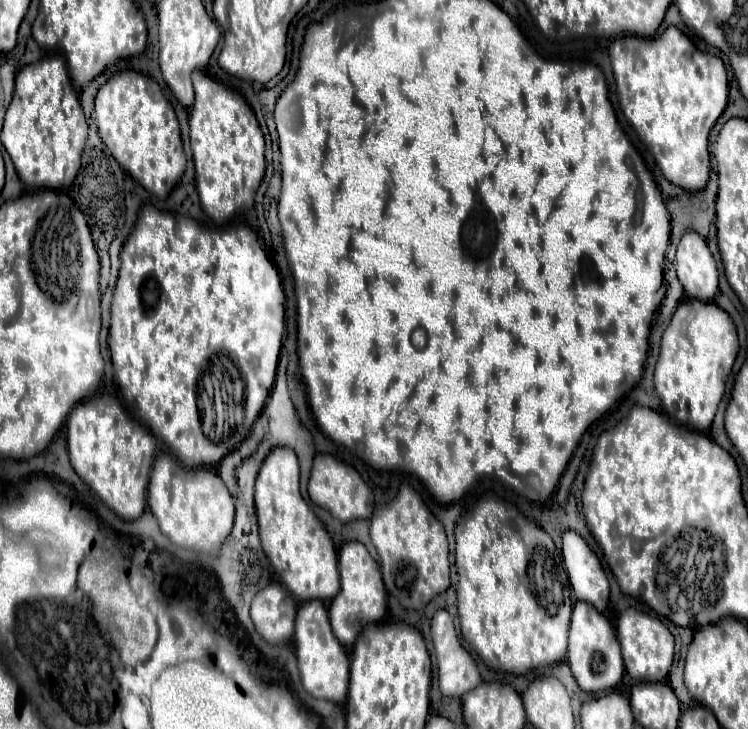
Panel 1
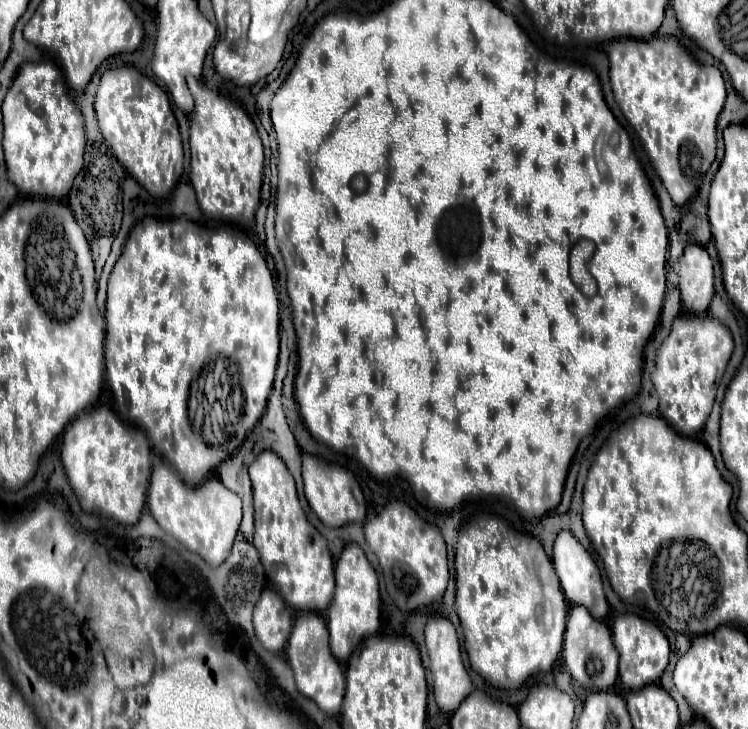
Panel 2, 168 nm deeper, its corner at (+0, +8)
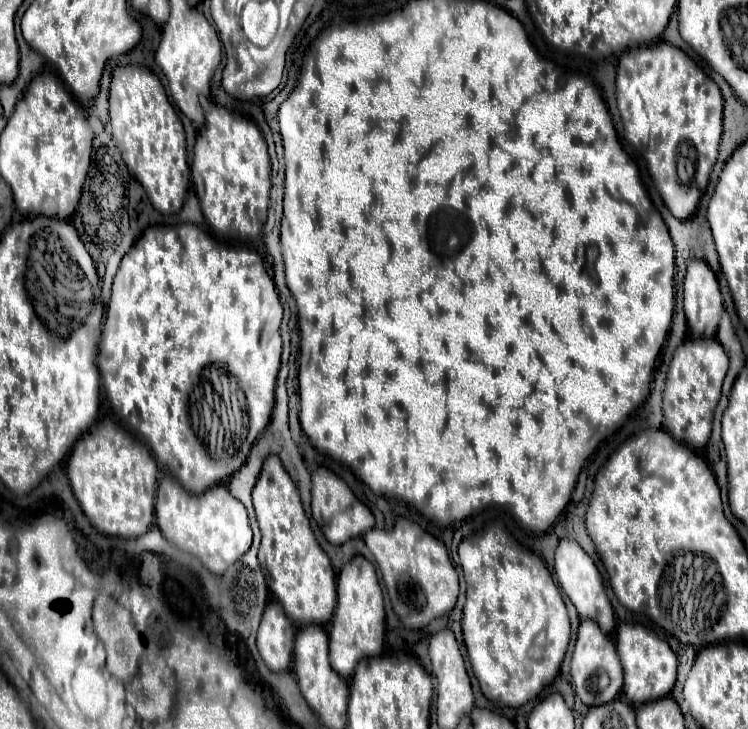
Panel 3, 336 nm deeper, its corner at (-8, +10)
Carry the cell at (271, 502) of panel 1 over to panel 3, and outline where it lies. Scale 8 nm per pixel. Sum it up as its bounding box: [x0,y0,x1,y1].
[253,456,337,626]

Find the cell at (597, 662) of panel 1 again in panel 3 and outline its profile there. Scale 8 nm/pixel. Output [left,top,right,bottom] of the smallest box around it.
[571,620,623,706]

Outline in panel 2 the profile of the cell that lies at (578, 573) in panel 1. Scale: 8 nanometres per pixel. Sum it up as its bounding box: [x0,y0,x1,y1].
[551,530,609,620]

